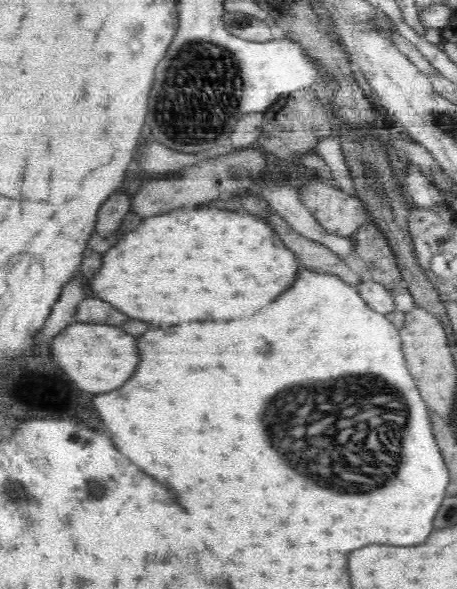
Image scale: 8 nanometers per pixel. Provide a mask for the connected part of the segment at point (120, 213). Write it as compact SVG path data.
M116 191L105 199L96 219L95 233L109 239L112 243L121 238L120 225L130 213L131 199L128 194Z

